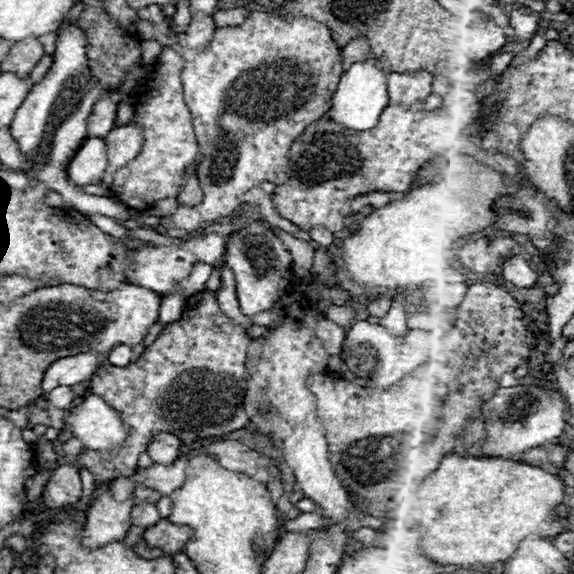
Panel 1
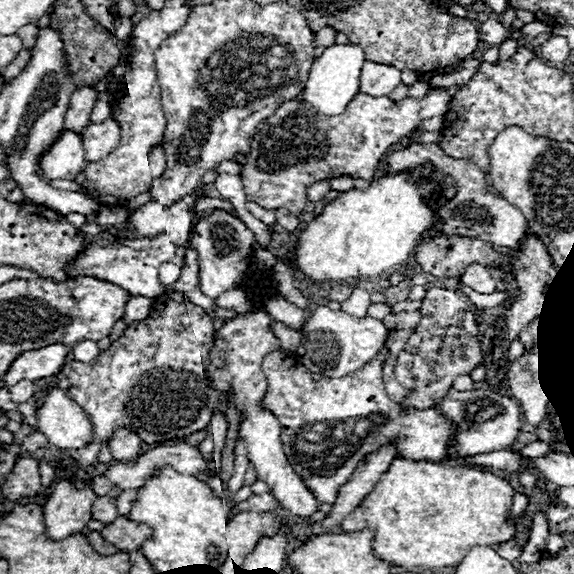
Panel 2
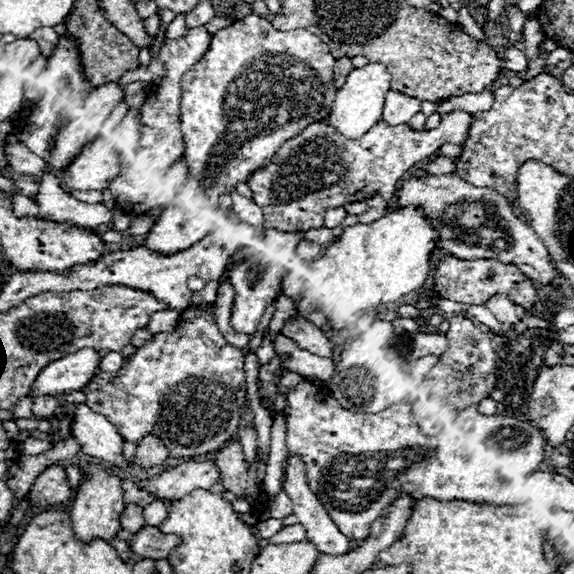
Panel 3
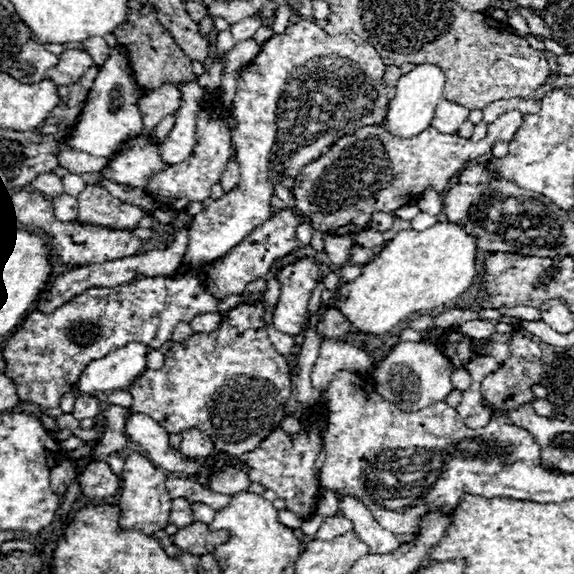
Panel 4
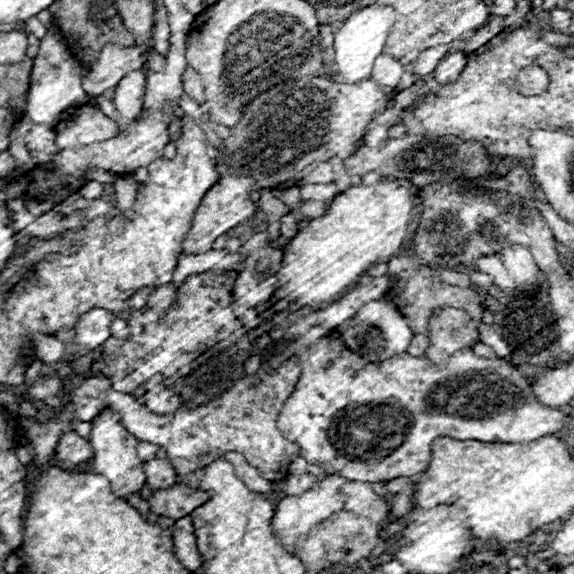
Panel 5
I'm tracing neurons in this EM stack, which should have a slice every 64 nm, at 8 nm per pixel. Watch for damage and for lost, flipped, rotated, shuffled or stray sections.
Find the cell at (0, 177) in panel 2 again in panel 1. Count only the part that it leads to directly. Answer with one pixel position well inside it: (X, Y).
(16, 180)

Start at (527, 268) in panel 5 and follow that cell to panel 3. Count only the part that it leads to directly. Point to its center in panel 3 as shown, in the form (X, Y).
(503, 309)

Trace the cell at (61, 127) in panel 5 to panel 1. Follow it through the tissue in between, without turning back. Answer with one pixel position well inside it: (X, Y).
(88, 166)

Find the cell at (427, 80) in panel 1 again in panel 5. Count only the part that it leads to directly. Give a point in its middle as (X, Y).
(387, 73)

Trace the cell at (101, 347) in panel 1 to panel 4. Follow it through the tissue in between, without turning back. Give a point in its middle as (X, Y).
(308, 88)

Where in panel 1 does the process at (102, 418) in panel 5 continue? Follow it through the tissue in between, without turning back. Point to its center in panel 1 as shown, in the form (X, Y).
(108, 521)

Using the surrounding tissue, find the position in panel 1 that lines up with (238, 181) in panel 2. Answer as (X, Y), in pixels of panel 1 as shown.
(272, 199)

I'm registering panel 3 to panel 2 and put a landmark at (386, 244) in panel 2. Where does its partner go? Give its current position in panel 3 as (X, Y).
(408, 270)

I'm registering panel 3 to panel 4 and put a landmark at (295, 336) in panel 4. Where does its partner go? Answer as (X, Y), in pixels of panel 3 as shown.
(251, 340)

